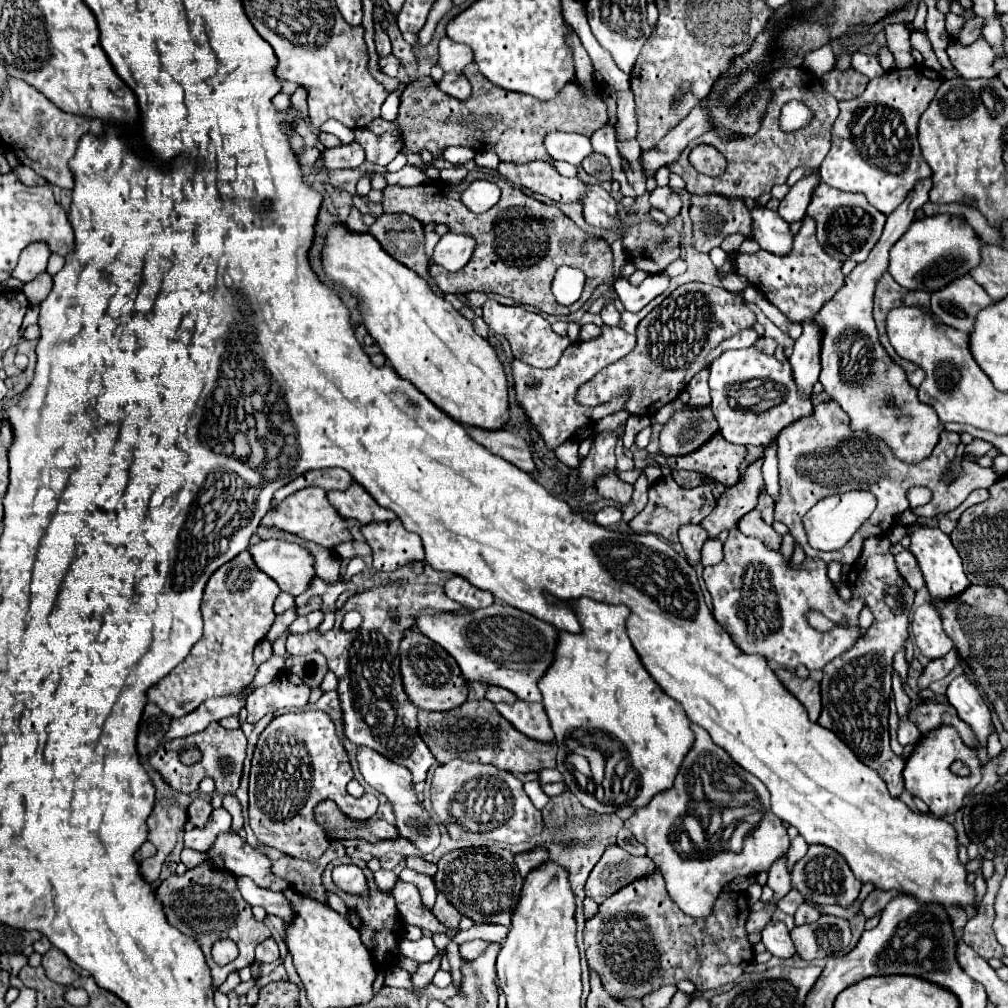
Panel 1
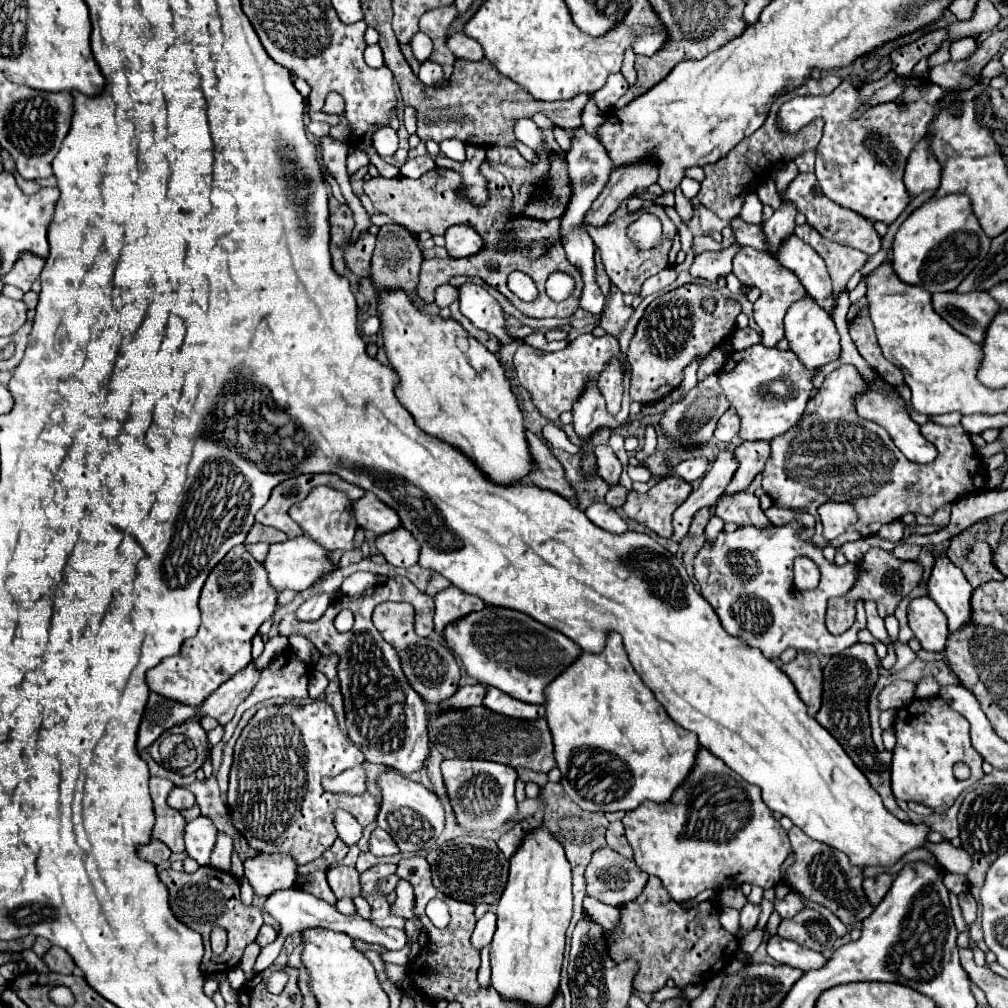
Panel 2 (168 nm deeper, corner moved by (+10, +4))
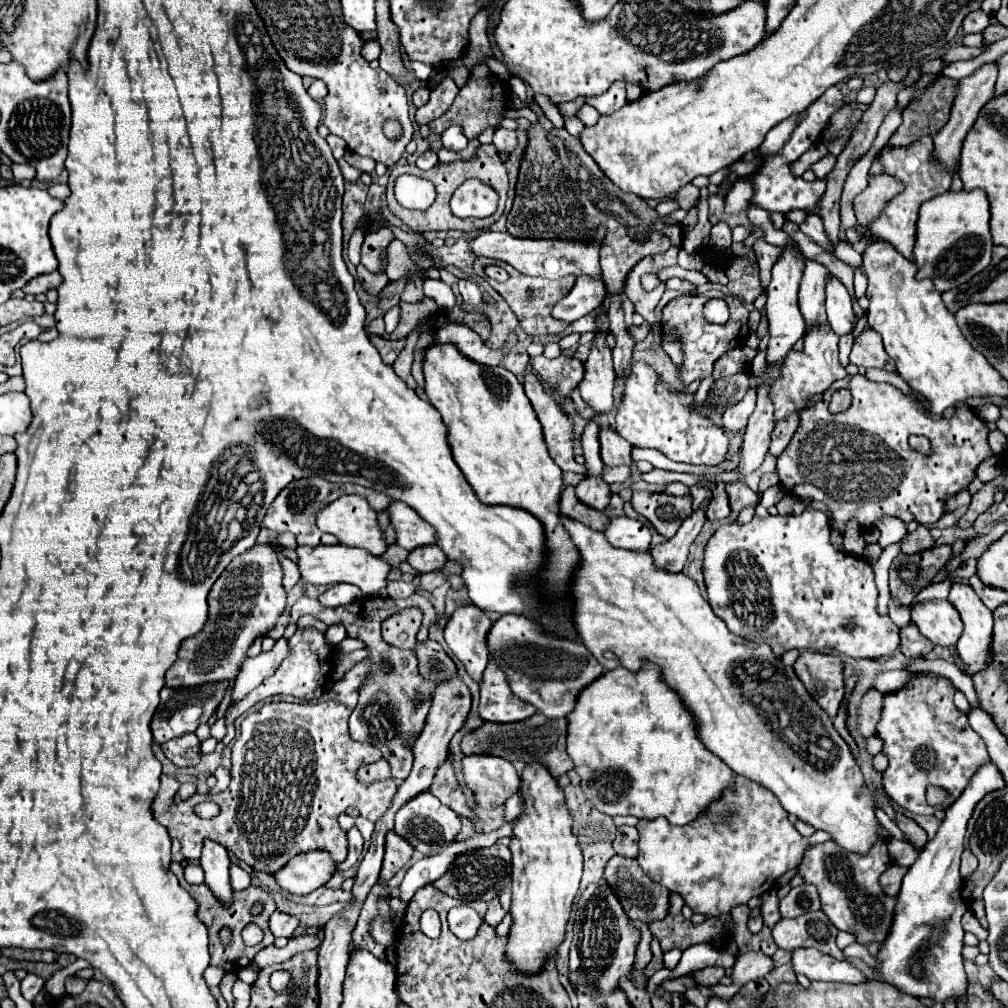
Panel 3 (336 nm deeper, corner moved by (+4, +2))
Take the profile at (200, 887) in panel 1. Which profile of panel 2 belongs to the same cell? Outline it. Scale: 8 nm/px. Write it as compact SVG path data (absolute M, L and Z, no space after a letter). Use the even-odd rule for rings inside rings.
M199 867L195 873L185 873L185 871L161 871L159 873L163 885L169 889L169 905L173 915L187 925L189 929L201 933L203 943L205 943L205 955L201 961L201 971L205 975L215 975L219 971L231 971L233 967L239 965L243 949L255 941L261 925L263 925L263 917L261 917L261 909L257 907L245 907L239 899L239 881L225 871L213 869L213 867ZM219 925L227 931L229 935L229 943L223 955L213 955L211 947L209 947L209 933L211 929Z

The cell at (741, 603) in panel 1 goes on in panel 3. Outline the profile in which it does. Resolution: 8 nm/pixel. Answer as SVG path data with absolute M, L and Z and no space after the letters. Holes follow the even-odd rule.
M807 509L801 515L769 515L765 519L753 519L745 525L737 523L735 519L729 523L723 523L709 539L707 547L705 547L705 561L703 561L703 575L705 575L705 587L707 587L707 601L713 609L713 613L717 617L721 617L725 621L725 625L729 627L731 633L747 639L747 641L755 641L755 643L767 643L775 657L781 657L785 651L789 649L799 649L799 651L839 651L845 653L849 657L855 659L881 659L881 657L889 657L895 653L895 649L899 647L899 629L897 625L891 621L889 615L879 615L877 613L877 587L873 581L873 569L867 563L865 557L857 557L857 555L849 555L845 551L837 551L831 541L829 541L829 517L827 513L819 511L819 509Z

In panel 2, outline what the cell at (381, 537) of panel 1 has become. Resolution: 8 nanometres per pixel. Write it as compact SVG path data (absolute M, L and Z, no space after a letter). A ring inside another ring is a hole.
M403 527L377 535L375 547L385 561L395 567L411 567L419 559L419 543L415 543L413 535Z

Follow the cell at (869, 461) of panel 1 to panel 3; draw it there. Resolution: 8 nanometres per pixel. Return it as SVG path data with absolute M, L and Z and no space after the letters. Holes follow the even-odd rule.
M849 375L841 381L835 381L813 405L801 411L801 425L787 445L787 449L777 457L777 473L781 485L797 497L807 497L815 501L823 501L831 511L831 525L841 533L845 531L845 523L849 519L859 521L863 527L875 525L875 521L883 515L895 515L897 511L911 511L919 525L933 525L945 513L945 501L963 489L975 479L975 469L985 459L993 457L987 443L987 425L983 419L971 411L969 405L959 405L955 415L947 419L931 419L919 403L907 397L903 391L889 383L875 383L863 375ZM839 389L849 389L853 395L853 405L845 413L829 413L831 395ZM911 435L925 435L931 441L931 453L923 455L913 451L909 445Z

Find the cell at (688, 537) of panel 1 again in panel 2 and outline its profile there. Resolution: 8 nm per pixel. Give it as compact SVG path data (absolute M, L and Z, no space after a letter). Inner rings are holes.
M709 507L709 509L699 509L699 511L695 513L695 517L693 517L693 521L691 521L689 537L699 537L699 535L703 535L703 529L705 529L705 525L707 525L707 521L709 521L711 515L713 515L713 509L711 509L711 507Z

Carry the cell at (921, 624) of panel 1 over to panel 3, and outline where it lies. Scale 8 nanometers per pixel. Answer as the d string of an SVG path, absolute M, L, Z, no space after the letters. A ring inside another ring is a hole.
M933 599L915 605L911 619L933 645L951 647L963 633L959 611L947 599Z

